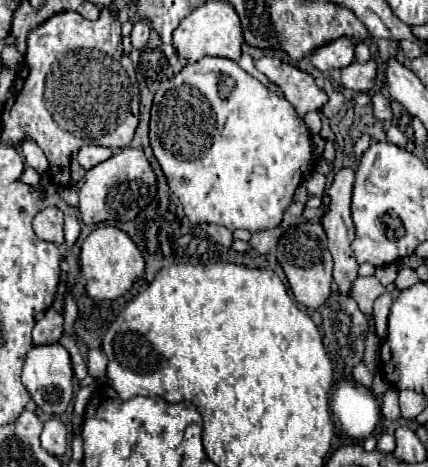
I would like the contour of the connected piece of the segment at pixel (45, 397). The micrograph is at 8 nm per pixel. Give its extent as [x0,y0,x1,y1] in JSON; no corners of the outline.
[21,343,73,415]

